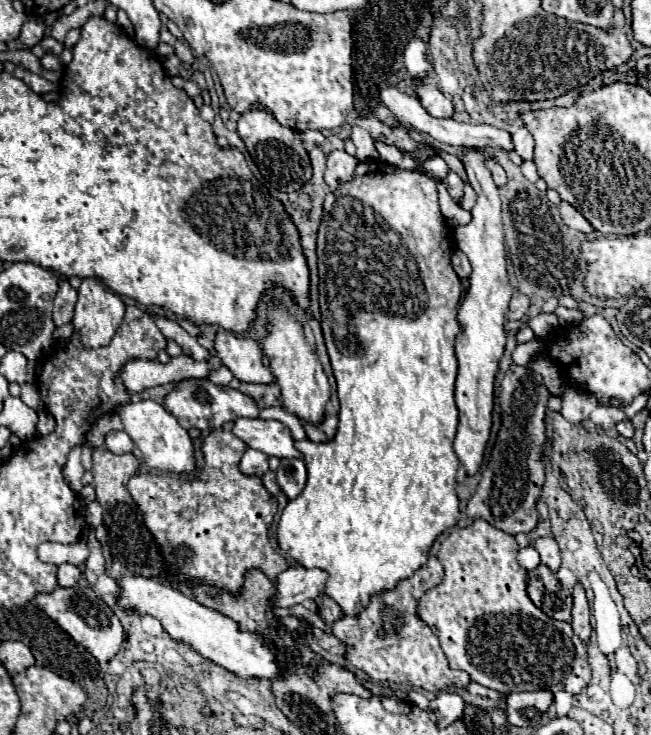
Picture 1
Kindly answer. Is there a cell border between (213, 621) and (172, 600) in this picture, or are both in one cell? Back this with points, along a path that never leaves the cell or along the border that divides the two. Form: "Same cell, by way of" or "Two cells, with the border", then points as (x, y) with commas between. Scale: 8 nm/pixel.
Same cell, by way of (196, 624)

